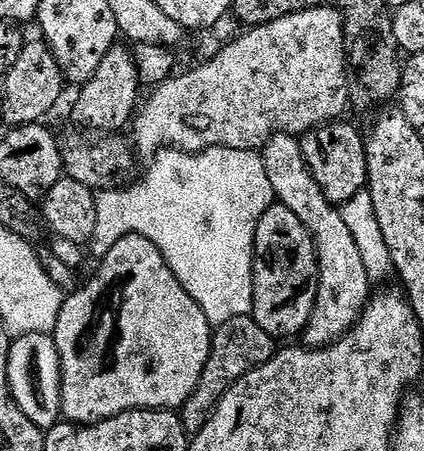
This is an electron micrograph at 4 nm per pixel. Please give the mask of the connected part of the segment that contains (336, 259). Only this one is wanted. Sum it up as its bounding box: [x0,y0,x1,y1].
[260,133,371,349]

